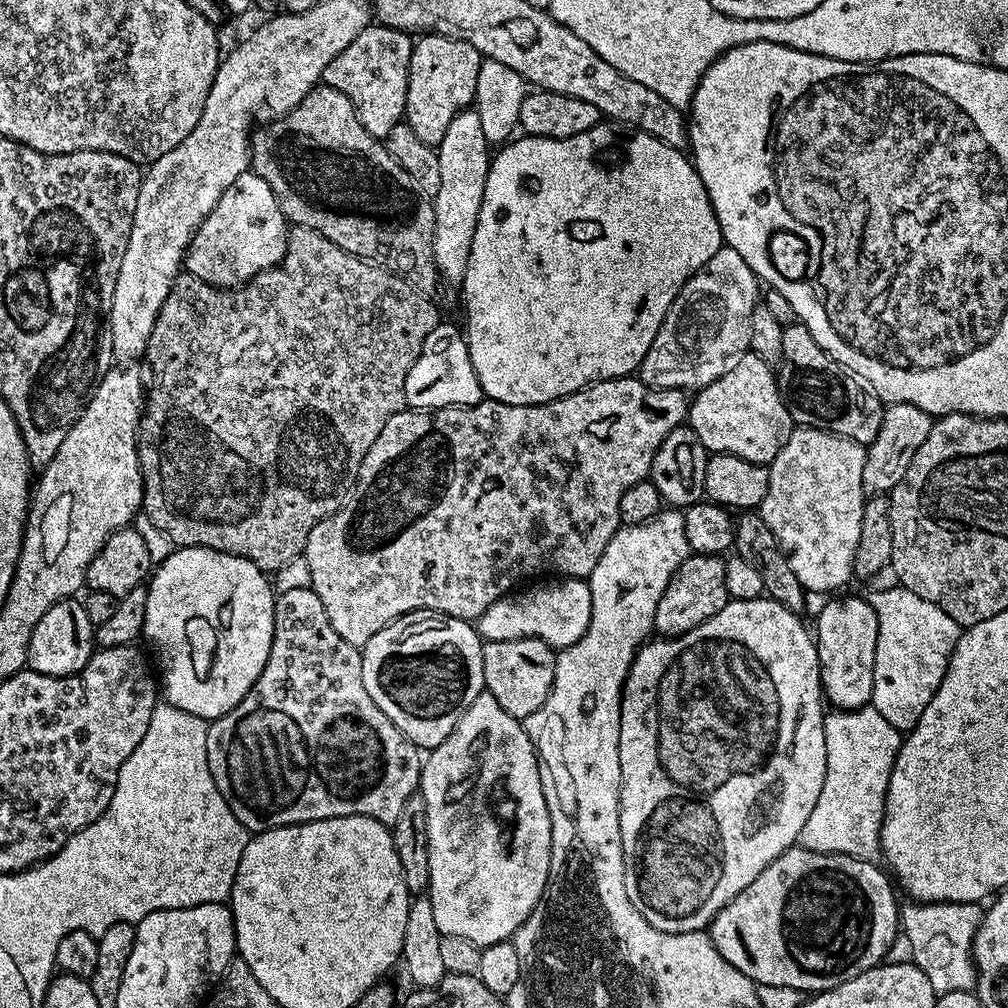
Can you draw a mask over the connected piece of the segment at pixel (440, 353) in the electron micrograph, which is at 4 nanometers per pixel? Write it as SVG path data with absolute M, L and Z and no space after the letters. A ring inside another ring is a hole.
M441 322L426 334L426 342L422 342L422 350L410 366L410 374L406 374L404 383L404 402L412 410L435 410L437 408L468 408L485 399L482 386L478 382L478 374L474 374L474 366L470 362L470 350L463 331L460 332L452 324Z

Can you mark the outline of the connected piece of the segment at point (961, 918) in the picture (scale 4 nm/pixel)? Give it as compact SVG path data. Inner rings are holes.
M908 902L900 908L900 928L902 936L908 939L908 948L912 951L911 963L917 964L926 974L930 986L934 986L937 994L946 992L971 992L976 985L976 966L972 962L972 943L974 934L980 925L982 908L975 904L921 904Z

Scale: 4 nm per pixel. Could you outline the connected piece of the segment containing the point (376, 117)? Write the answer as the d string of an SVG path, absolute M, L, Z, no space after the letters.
M372 22L366 30L362 30L362 34L358 34L358 38L354 38L354 42L350 42L350 46L346 46L346 50L342 50L342 54L338 54L338 58L330 61L330 66L326 66L324 71L323 83L338 89L342 94L346 94L346 98L350 98L358 114L358 122L362 122L362 126L366 126L366 130L378 141L383 142L390 130L394 130L394 126L398 126L404 120L413 43L413 37L409 33Z

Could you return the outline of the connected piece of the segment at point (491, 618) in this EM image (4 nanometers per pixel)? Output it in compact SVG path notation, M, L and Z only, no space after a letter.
M560 578L555 582L557 584L540 584L533 592L516 590L494 601L484 615L474 621L476 631L485 641L533 636L546 640L554 650L568 648L588 628L588 586L576 578Z

